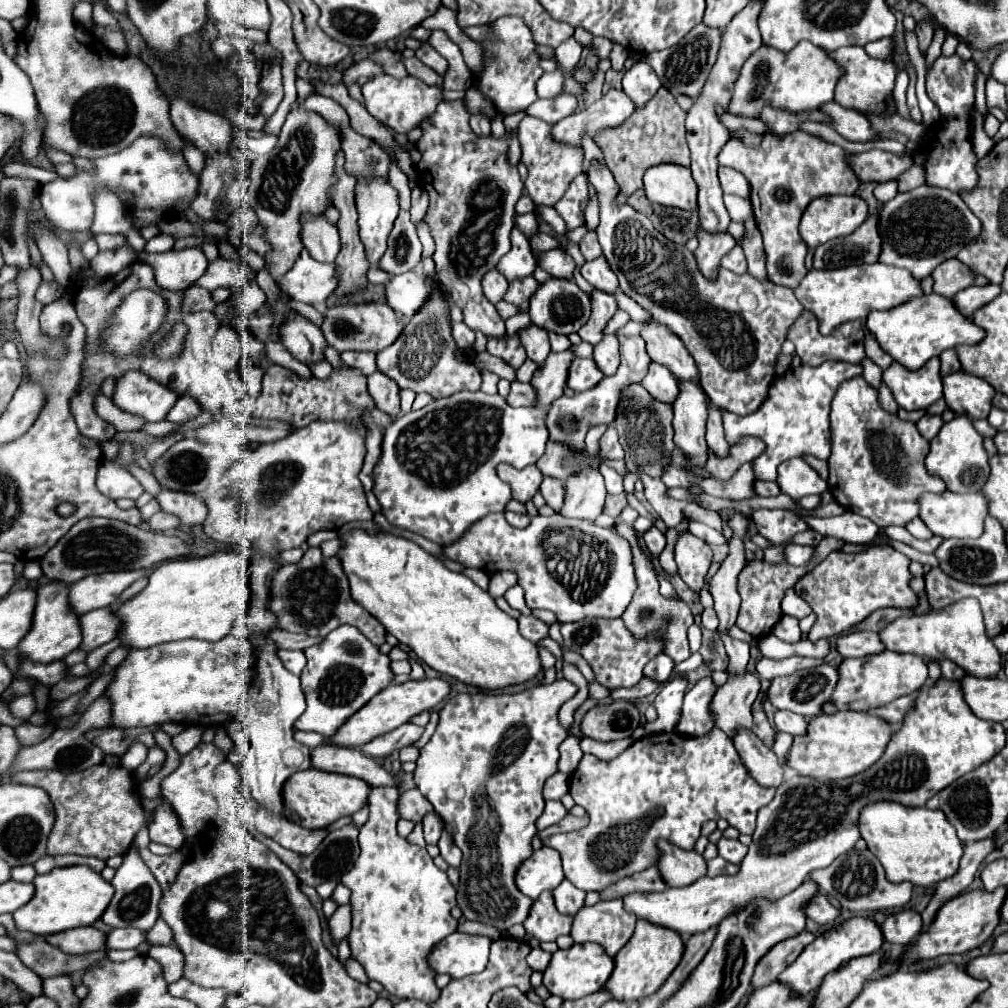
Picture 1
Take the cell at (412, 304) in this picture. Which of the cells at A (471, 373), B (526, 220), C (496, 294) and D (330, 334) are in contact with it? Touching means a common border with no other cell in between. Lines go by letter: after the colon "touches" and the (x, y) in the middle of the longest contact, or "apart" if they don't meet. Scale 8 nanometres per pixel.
A: touches (424, 303)
B: apart
C: apart
D: touches (394, 311)

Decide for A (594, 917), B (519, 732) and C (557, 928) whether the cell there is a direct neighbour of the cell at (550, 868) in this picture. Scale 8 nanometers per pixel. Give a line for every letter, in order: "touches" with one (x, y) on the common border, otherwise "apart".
A: apart
B: touches (515, 882)
C: touches (542, 893)

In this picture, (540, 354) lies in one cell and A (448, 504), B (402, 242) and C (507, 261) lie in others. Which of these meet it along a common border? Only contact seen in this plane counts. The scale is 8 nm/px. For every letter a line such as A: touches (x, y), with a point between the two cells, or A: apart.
A: touches (545, 358)
B: apart
C: apart

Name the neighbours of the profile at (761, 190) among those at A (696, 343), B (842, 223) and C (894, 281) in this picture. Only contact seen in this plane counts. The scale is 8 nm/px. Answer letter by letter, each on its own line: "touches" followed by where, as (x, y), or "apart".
A: touches (779, 284)
B: touches (805, 210)
C: touches (801, 280)

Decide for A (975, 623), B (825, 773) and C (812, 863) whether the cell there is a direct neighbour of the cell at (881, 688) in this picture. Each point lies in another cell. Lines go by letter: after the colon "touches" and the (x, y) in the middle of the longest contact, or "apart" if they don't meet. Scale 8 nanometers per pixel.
A: touches (907, 652)
B: touches (846, 710)
C: touches (921, 686)

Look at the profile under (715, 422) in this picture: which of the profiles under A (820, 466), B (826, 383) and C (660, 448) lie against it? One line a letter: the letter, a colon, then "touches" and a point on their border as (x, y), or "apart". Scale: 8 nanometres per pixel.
A: apart
B: touches (723, 428)
C: apart

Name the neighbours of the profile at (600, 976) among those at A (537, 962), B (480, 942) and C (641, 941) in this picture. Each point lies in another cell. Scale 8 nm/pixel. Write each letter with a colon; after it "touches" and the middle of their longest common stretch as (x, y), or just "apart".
A: touches (548, 963)
B: apart
C: touches (611, 972)

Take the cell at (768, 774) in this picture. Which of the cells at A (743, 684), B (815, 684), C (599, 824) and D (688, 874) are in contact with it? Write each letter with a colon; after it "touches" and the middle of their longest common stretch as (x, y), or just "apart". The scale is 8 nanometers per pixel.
A: touches (740, 729)
B: apart
C: touches (747, 769)
D: apart

